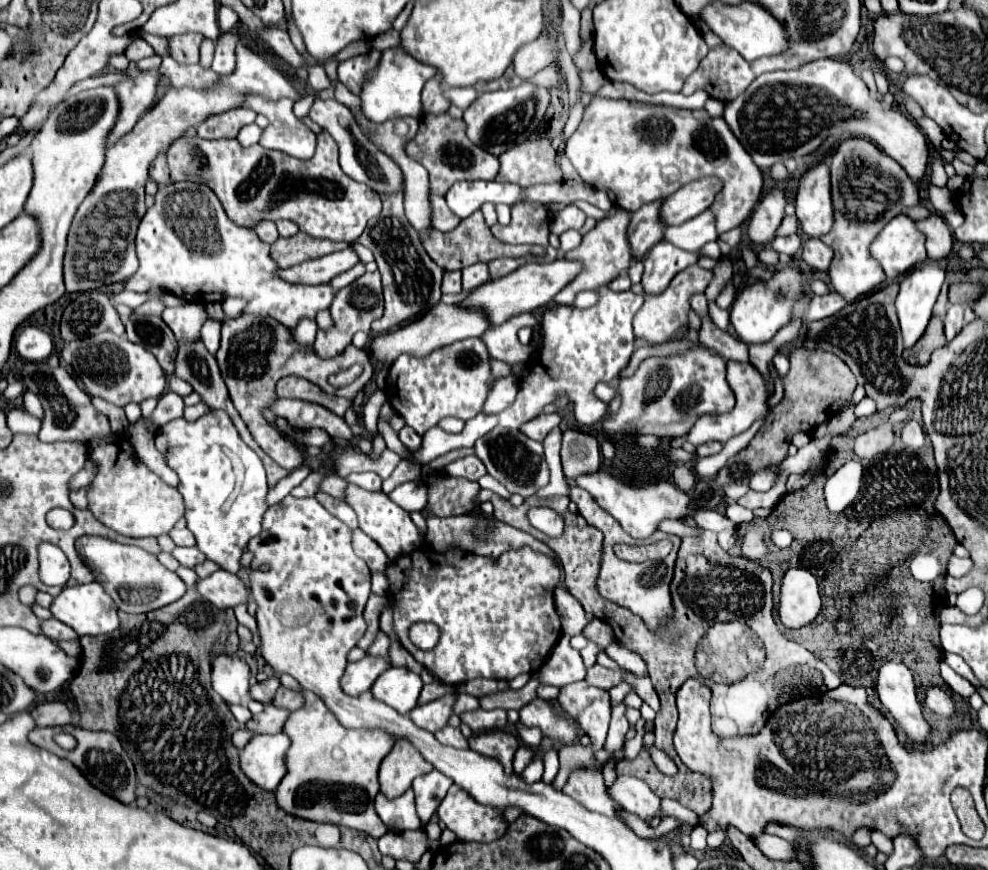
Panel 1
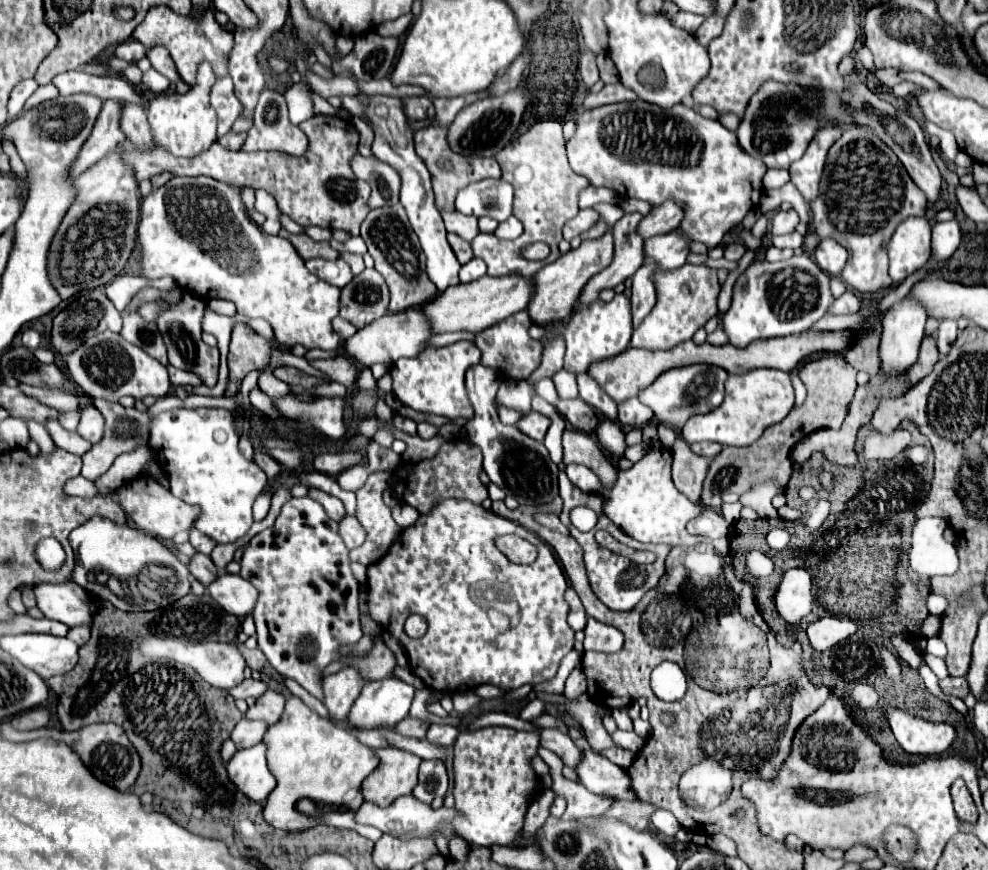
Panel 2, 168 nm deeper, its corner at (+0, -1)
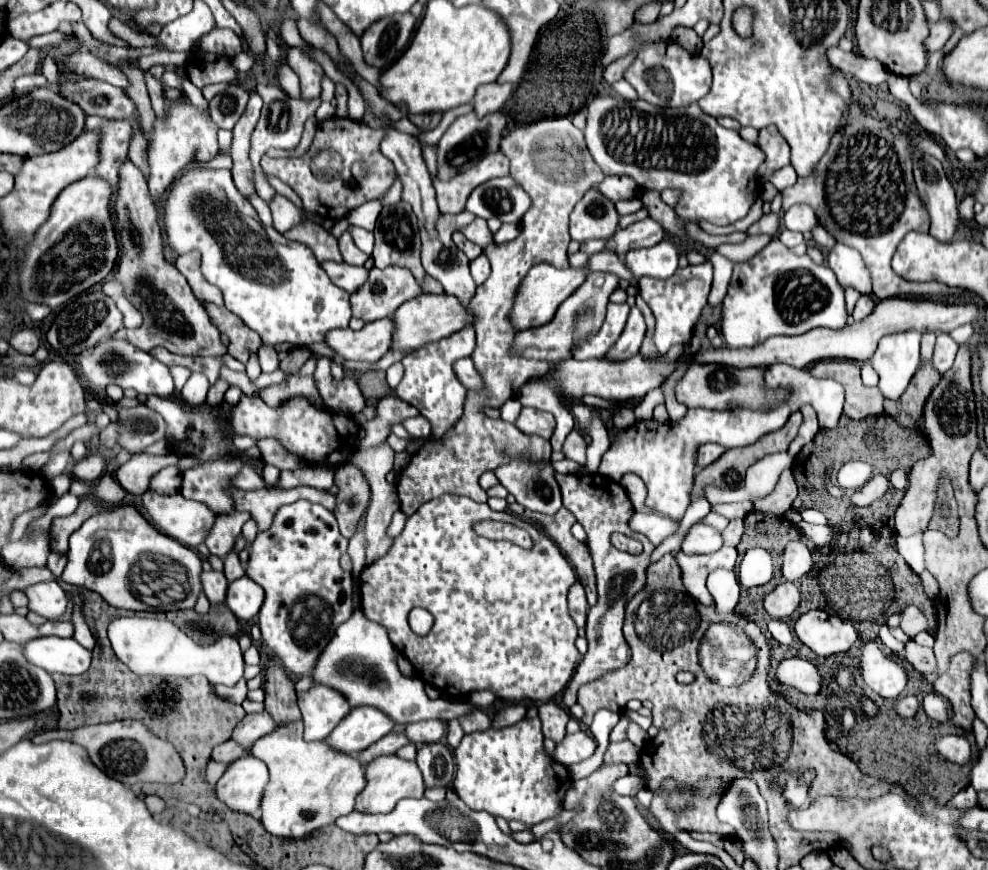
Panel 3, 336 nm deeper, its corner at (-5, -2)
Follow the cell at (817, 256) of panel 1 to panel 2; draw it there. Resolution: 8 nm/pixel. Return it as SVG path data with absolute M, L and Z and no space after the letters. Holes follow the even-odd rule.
M826 238L816 248L816 264L828 274L828 276L840 276L848 260L848 252L844 246L834 242L832 238Z

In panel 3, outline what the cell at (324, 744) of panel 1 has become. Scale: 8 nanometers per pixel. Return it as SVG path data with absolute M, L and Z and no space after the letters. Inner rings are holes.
M303 721L289 723L257 739L251 753L267 765L271 775L261 801L261 823L277 837L301 839L315 829L335 823L353 811L355 797L365 787L365 767L357 755L335 751L325 741L305 741Z

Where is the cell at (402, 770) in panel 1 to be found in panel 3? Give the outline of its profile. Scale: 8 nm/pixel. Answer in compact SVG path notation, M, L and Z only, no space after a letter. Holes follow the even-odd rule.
M381 755L365 767L365 773L367 773L367 785L357 795L357 805L355 805L355 809L361 813L389 813L395 809L397 801L405 797L423 797L425 785L415 761L405 761L397 755Z

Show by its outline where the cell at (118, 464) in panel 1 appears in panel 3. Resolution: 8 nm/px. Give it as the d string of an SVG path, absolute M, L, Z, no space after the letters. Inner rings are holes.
M147 491L143 493L141 497L141 505L143 505L143 511L145 511L145 517L147 521L157 529L157 531L163 531L165 535L173 537L175 541L187 545L187 547L197 547L199 543L205 541L209 529L213 527L215 523L215 515L213 511L205 505L205 503L199 503L199 501L189 501L189 499L183 499L183 495L175 493L175 495L159 495L155 491Z

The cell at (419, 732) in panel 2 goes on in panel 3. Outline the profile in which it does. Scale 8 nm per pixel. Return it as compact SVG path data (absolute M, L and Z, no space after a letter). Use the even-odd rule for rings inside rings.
M401 731L401 733L389 733L389 735L385 735L383 739L379 739L377 743L373 743L371 747L367 747L365 751L361 751L357 757L359 757L359 761L363 763L363 765L367 765L371 759L375 759L375 757L379 757L379 755L387 755L387 753L395 753L399 747L403 747L403 745L407 745L407 743L411 743L409 739L407 739L407 735Z

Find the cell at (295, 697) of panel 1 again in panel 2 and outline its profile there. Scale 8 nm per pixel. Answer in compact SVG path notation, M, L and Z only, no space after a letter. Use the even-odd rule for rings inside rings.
M264 692L254 706L248 708L248 712L244 714L244 718L248 720L264 720L268 726L276 724L284 712L284 704L286 704L286 698L278 692Z

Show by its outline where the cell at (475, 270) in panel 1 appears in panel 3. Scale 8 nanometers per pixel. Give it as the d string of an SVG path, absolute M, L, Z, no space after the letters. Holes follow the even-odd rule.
M479 255L475 261L471 261L471 275L475 279L475 285L481 285L489 277L489 261L485 255Z

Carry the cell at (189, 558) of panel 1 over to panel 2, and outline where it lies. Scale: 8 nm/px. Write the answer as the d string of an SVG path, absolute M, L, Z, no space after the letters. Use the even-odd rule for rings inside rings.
M196 554L196 556L192 558L192 562L188 564L188 568L190 568L192 576L194 576L200 584L204 584L204 586L212 584L212 582L218 578L218 570L216 570L214 562L210 560L210 556Z

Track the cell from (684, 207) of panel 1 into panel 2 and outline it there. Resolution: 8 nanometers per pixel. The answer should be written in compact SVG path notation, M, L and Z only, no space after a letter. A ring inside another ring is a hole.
M664 202L660 206L654 206L650 210L650 214L646 214L642 218L642 222L638 224L638 234L646 240L658 234L668 234L670 230L676 230L680 226L680 220L684 216L682 206L678 206L676 202Z

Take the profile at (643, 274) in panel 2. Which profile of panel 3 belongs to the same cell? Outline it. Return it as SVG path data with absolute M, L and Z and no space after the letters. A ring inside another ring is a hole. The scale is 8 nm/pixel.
M635 305L635 307L631 307L629 321L627 321L627 327L625 327L623 335L619 337L615 347L607 353L607 357L609 359L629 359L631 355L639 353L643 337L645 337L645 331L647 331L645 317L643 317L641 309Z

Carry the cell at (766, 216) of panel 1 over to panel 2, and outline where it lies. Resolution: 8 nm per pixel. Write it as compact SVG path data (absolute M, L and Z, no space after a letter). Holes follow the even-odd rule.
M794 209L789 211L779 210L770 222L770 234L790 234L790 232L794 232L799 221L799 216Z

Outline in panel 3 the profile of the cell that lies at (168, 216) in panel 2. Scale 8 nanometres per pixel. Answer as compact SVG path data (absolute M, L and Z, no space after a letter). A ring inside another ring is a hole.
M193 169L175 179L163 201L163 227L167 233L167 245L175 257L189 251L201 253L203 277L221 289L225 307L243 319L247 327L257 331L267 345L289 341L295 345L309 345L325 341L327 331L345 329L351 319L349 293L333 285L327 273L319 267L311 249L299 241L289 245L273 241L257 219L251 203L239 193L233 183L231 171L225 169Z

